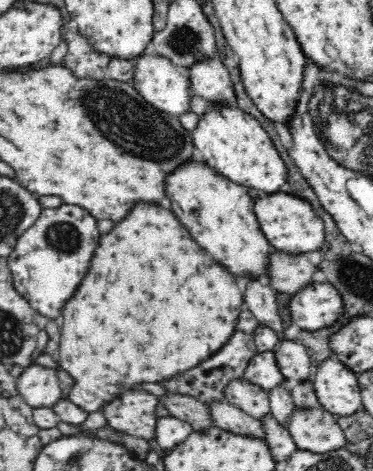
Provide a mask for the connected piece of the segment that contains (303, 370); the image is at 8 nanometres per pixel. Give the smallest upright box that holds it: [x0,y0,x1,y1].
[274,340,311,383]

